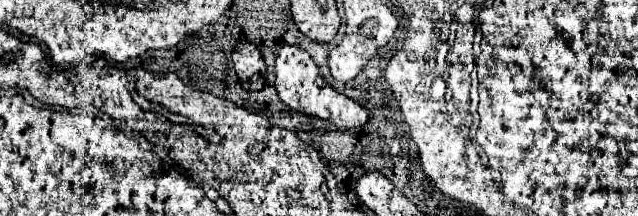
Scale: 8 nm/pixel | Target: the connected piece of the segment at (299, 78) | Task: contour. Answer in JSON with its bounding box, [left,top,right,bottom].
[274,45,368,129]

